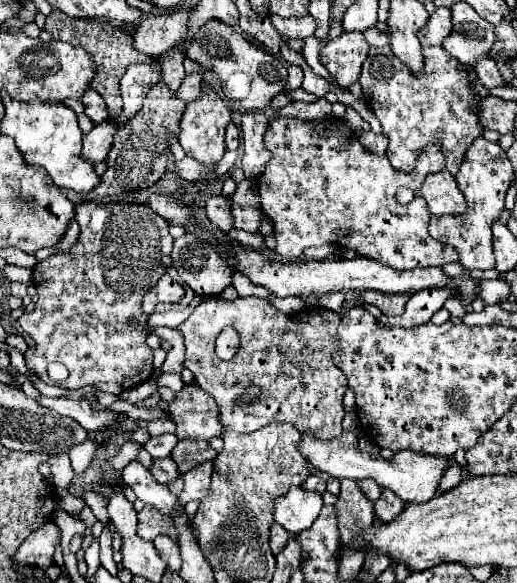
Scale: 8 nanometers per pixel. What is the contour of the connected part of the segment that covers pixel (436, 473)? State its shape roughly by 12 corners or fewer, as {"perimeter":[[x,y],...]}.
{"perimeter":[[352,431],[298,451],[336,479],[376,479],[406,503],[432,499],[448,459],[362,453]]}

